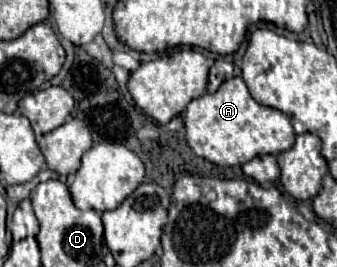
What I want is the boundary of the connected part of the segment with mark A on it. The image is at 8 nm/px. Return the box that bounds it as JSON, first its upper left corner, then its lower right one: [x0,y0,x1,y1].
[185,78,295,166]

